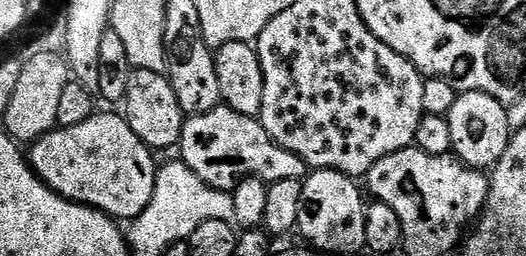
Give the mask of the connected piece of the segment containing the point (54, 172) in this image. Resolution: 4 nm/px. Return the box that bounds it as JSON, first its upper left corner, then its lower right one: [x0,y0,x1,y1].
[27,112,158,223]

